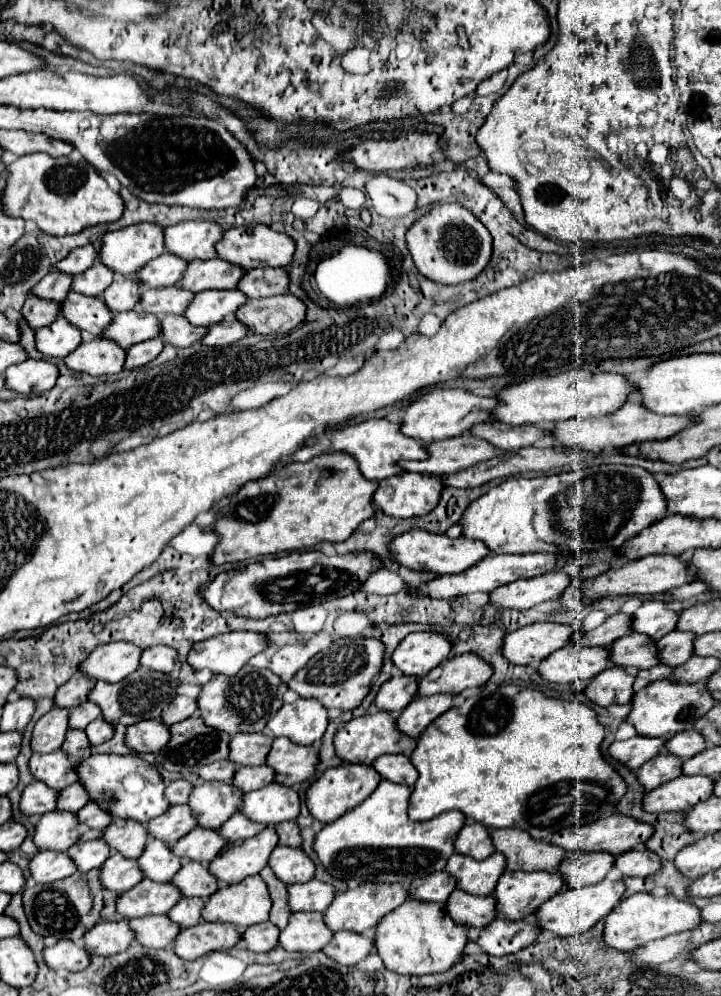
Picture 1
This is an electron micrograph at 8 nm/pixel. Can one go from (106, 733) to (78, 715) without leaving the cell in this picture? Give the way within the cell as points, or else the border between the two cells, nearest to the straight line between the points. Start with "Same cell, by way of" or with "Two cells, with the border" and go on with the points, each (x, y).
Two cells, with the border (84, 730), (86, 727), (88, 727), (90, 723), (92, 723), (92, 721), (99, 719), (101, 716)

